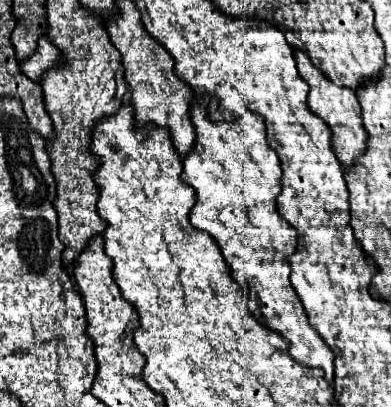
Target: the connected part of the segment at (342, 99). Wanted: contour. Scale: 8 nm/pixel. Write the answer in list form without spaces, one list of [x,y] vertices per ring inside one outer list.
[[[294,50],[294,60],[296,60],[296,66],[298,66],[298,72],[300,72],[300,78],[310,86],[310,92],[308,92],[308,108],[312,110],[312,114],[316,114],[318,118],[322,118],[328,128],[332,130],[332,148],[334,148],[334,154],[336,158],[340,160],[340,164],[344,168],[352,166],[354,164],[354,158],[358,158],[360,154],[364,154],[366,150],[366,140],[368,140],[368,134],[362,126],[362,112],[360,112],[360,104],[358,104],[358,98],[352,90],[348,88],[340,88],[336,84],[332,84],[312,62],[310,58],[300,52],[300,50]]]

